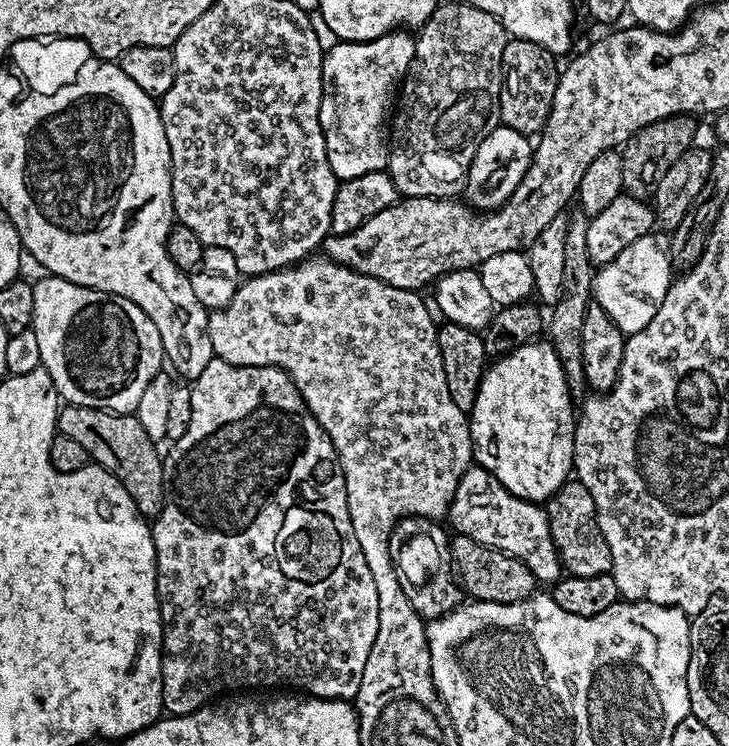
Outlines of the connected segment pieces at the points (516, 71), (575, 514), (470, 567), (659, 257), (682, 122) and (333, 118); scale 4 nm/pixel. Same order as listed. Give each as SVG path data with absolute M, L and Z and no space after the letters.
M509 39L504 51L504 85L500 88L500 124L529 138L544 131L558 79L557 57L538 42Z
M575 478L569 479L547 501L546 511L556 553L560 556L561 565L571 575L590 578L594 574L611 573L610 550L600 533L596 521L596 503L594 498L590 498L590 490L586 490L586 486L582 486Z
M456 534L451 537L450 551L452 567L458 577L458 583L465 593L468 592L473 601L485 600L499 604L513 604L529 600L537 591L536 575L529 570L521 560L499 552L497 548L487 548L476 544L469 536Z
M649 234L630 242L614 262L603 265L594 276L595 303L610 314L610 318L626 334L642 330L658 314L658 306L666 298L674 279L674 267L669 249Z
M695 115L671 116L662 118L642 130L638 130L629 138L622 148L622 186L623 195L632 196L635 200L651 201L655 188L666 175L666 170L674 162L693 147L696 136Z
M393 30L376 40L339 42L325 51L320 125L326 142L326 158L337 181L387 169L390 113L416 53L416 41L407 35L407 31Z

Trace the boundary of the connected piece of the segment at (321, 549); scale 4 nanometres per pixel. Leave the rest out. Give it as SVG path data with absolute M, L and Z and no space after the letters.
M213 358L206 370L191 381L190 387L190 426L182 438L171 441L172 449L163 457L164 505L150 524L156 551L156 596L160 600L160 622L164 625L164 712L170 716L185 716L225 694L240 694L245 690L295 690L318 700L355 701L366 660L378 634L378 593L370 566L366 566L366 558L358 546L358 538L354 538L354 526L346 502L346 482L330 438L322 426L318 426L300 397L300 391L283 368L234 366Z

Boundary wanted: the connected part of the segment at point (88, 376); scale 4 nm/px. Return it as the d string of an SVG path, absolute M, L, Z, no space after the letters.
M44 274L41 277L32 284L34 318L31 330L38 338L42 354L40 363L50 374L57 392L69 404L101 408L103 412L135 413L147 384L166 364L158 326L154 326L143 310L126 298L78 286L61 276Z

